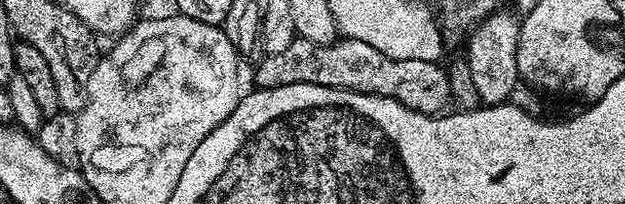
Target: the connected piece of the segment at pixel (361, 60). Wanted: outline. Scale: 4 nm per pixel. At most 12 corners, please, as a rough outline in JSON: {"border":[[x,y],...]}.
{"border":[[296,36],[255,85],[309,83],[391,97],[439,115],[452,100],[439,61],[381,55],[361,39]]}

